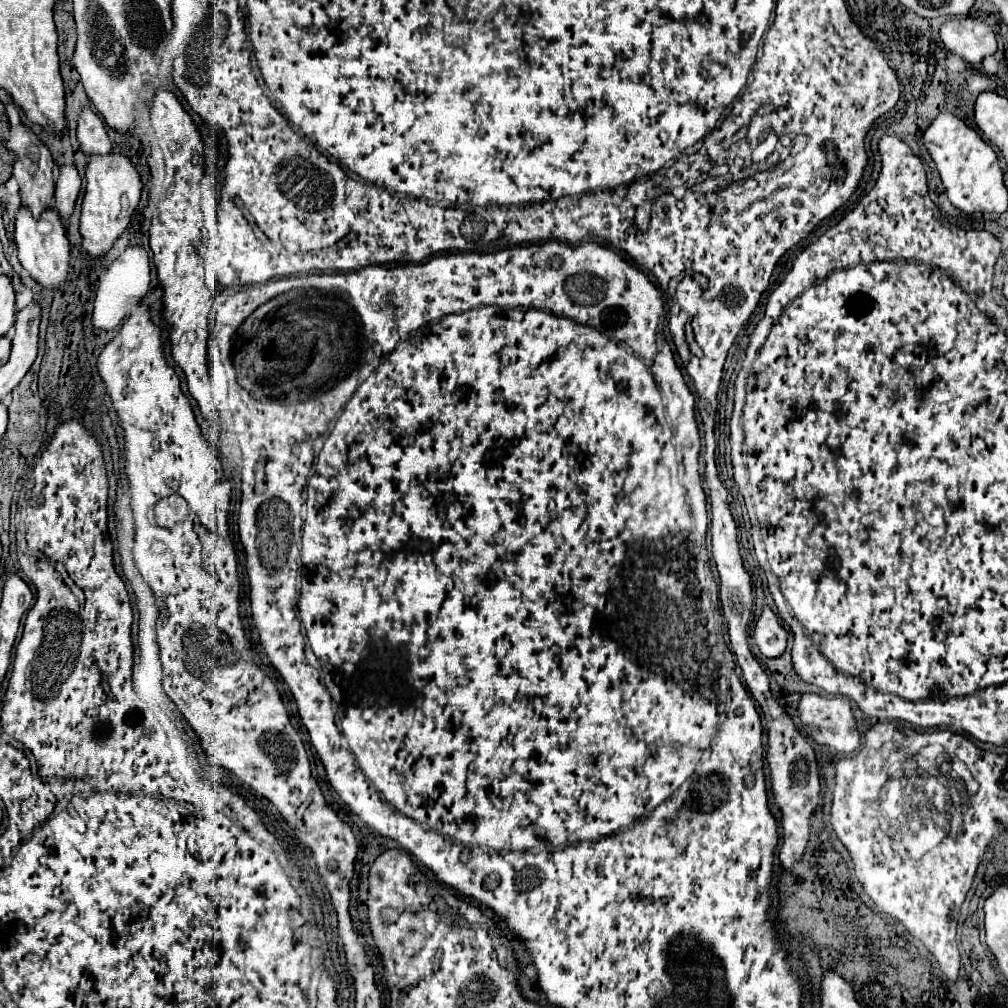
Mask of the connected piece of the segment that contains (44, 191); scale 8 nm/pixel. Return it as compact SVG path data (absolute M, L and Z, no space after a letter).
M10 125L8 137L4 137L2 145L12 153L14 157L14 177L18 179L20 193L22 193L22 203L28 205L34 217L38 217L44 209L48 209L54 203L54 175L52 175L52 155L48 147L30 131L28 125Z

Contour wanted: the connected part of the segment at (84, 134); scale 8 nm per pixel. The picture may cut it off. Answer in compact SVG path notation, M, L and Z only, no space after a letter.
M84 107L80 119L78 119L78 143L80 149L86 157L90 155L108 155L112 145L104 127L104 121L98 117L98 113L90 111L88 107Z

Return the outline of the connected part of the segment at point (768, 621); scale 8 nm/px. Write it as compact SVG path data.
M764 607L754 627L754 643L764 657L782 657L788 645L788 631L782 627L770 607Z

